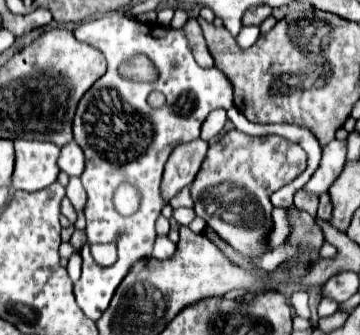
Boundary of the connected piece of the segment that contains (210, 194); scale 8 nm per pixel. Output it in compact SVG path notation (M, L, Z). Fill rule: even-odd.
M236 129L212 143L196 181L190 185L194 211L212 227L228 245L250 259L270 251L268 233L272 233L270 195L290 183L304 171L306 153L280 137L254 139Z

